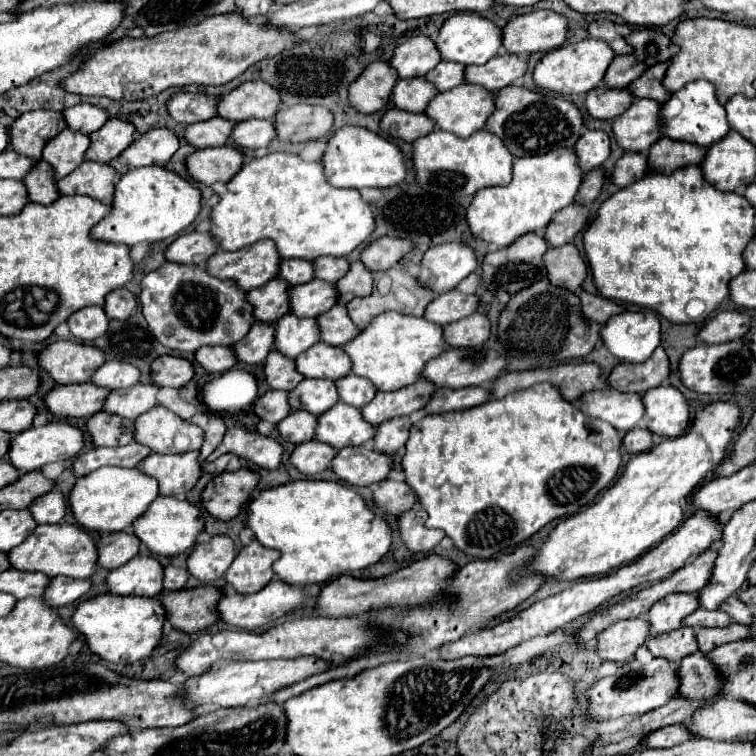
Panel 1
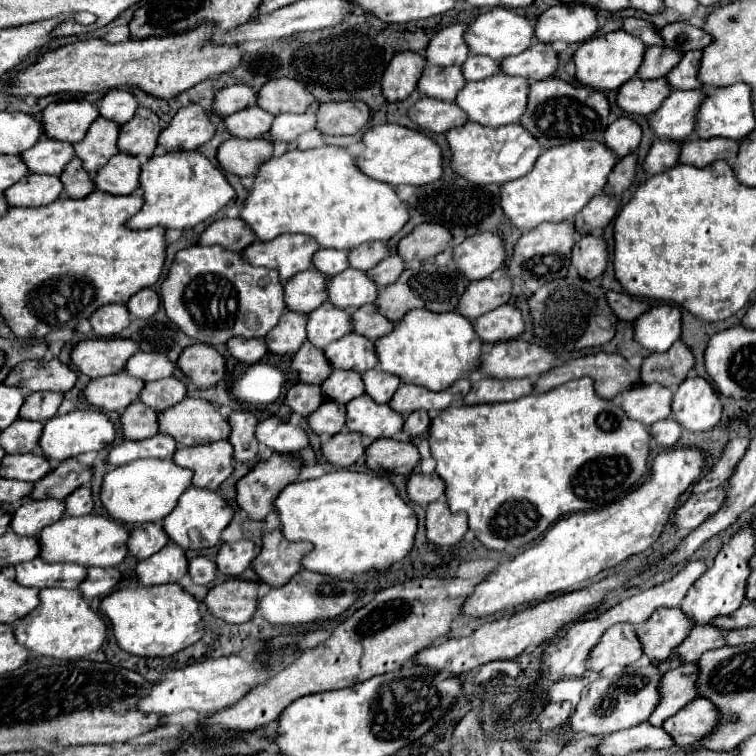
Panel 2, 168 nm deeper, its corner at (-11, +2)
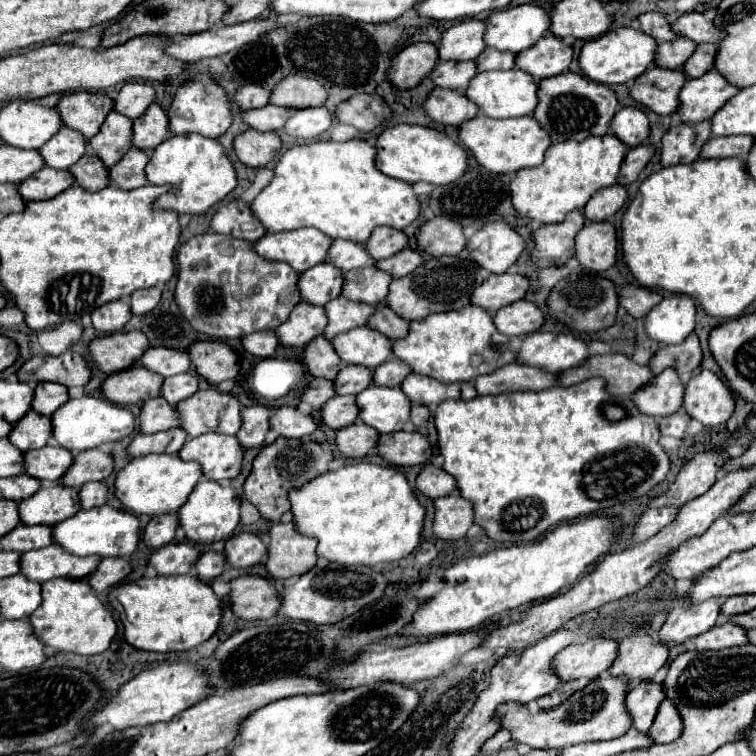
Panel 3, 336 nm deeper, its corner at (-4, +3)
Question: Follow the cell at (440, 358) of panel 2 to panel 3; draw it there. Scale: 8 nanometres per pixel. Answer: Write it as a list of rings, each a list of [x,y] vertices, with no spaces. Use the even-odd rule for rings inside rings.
[[[472,304],[452,312],[428,314],[428,318],[420,322],[410,322],[408,336],[392,342],[392,354],[404,360],[412,372],[438,378],[438,382],[444,384],[470,382],[516,360],[510,338],[494,328],[492,314]]]

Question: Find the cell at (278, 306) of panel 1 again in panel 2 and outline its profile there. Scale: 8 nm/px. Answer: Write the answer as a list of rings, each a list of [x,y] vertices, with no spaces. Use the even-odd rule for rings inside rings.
[[[317,269],[295,275],[285,283],[287,309],[311,313],[315,307],[323,305],[327,301],[327,279],[329,277]]]

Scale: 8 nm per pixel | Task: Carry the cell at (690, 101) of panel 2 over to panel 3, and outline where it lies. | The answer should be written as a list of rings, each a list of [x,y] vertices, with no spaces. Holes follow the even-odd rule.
[[[710,70],[708,74],[688,80],[684,88],[678,94],[678,118],[684,124],[692,122],[704,122],[710,120],[712,114],[734,94],[738,92],[736,86],[728,84],[716,70]]]

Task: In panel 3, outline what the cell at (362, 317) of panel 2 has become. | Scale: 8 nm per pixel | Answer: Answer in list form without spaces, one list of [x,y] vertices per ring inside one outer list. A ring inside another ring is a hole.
[[[378,304],[374,314],[368,318],[368,326],[384,332],[386,338],[396,340],[396,338],[404,338],[408,334],[408,322],[404,322],[400,316],[396,316],[386,304]]]

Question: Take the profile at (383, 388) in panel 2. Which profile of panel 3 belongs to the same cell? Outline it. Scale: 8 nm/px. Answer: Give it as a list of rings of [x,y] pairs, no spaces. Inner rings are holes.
[[[388,360],[372,370],[372,386],[388,386],[388,388],[398,388],[402,380],[408,376],[410,368],[400,362],[400,360]]]

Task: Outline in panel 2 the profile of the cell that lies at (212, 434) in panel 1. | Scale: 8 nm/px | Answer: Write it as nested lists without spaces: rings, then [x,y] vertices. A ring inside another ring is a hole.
[[[235,411],[231,413],[229,423],[233,427],[229,441],[235,447],[235,459],[241,463],[255,459],[257,445],[259,445],[255,439],[255,427],[259,423],[257,417],[249,411]]]

